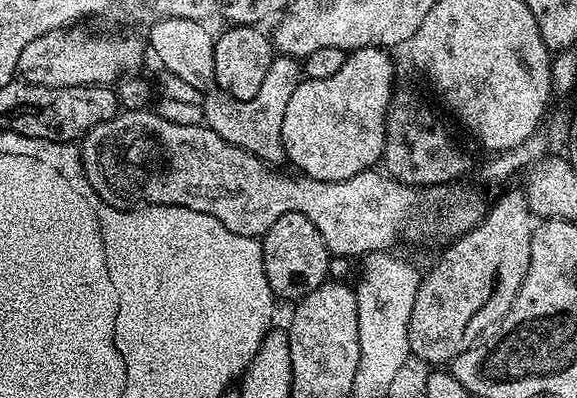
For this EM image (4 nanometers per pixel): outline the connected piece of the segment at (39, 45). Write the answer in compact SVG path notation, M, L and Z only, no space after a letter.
M86 27L50 31L28 43L20 53L17 76L30 85L70 87L78 85L109 85L134 72L146 53L145 44L134 35L92 35Z

